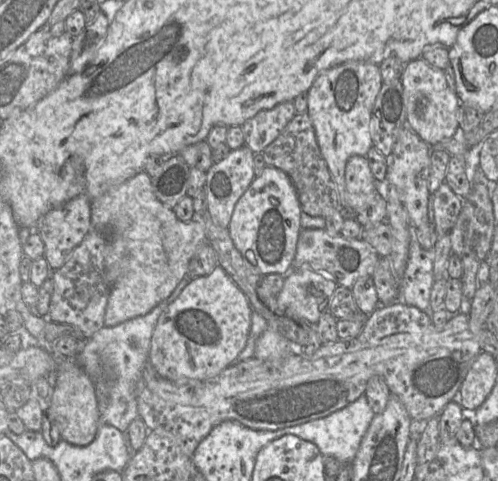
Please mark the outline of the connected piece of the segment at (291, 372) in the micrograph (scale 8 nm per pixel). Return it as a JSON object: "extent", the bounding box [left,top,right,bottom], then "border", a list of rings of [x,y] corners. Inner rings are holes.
{"extent":[137,302,482,457],"border":[[[394,302],[379,305],[363,326],[358,336],[351,340],[337,340],[322,344],[312,355],[298,352],[277,360],[252,357],[234,362],[218,375],[205,380],[179,380],[176,382],[159,376],[156,380],[141,380],[137,387],[139,417],[148,430],[167,437],[179,445],[181,451],[192,457],[198,444],[214,426],[225,420],[237,420],[255,430],[280,430],[326,417],[358,399],[366,390],[368,380],[375,375],[384,378],[392,394],[406,407],[412,421],[427,422],[439,416],[443,408],[457,399],[466,374],[482,352],[478,336],[470,330],[468,313],[457,312],[444,326],[435,326],[422,310]]]}

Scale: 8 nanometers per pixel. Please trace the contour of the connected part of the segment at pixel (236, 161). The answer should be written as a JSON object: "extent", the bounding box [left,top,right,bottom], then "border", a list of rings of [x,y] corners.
{"extent":[206,145,254,226],"border":[[[246,145],[231,150],[206,172],[208,215],[217,225],[229,226],[236,203],[254,177],[254,152]]]}

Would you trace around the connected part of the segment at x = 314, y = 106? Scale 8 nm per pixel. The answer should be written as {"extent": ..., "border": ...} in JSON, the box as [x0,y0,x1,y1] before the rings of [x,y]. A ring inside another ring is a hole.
{"extent":[307,62,382,210],"border":[[[348,62],[321,72],[307,91],[307,115],[312,122],[321,154],[336,184],[342,210],[350,210],[347,207],[345,186],[347,161],[354,155],[365,156],[373,147],[370,119],[382,83],[379,64]]]}

